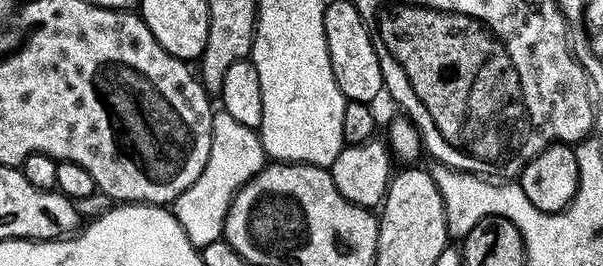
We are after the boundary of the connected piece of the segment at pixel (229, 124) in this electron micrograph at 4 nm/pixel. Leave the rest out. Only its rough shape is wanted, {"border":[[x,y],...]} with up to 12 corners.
{"border":[[225,110],[212,154],[172,205],[195,248],[223,239],[243,186],[267,166],[261,135]]}

